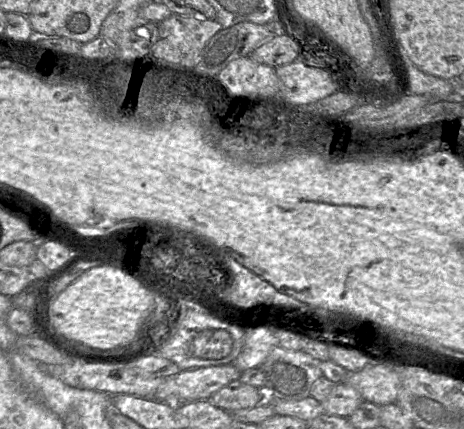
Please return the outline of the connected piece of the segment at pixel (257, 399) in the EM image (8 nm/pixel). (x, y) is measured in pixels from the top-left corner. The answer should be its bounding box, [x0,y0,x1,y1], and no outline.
[209,379,264,411]

